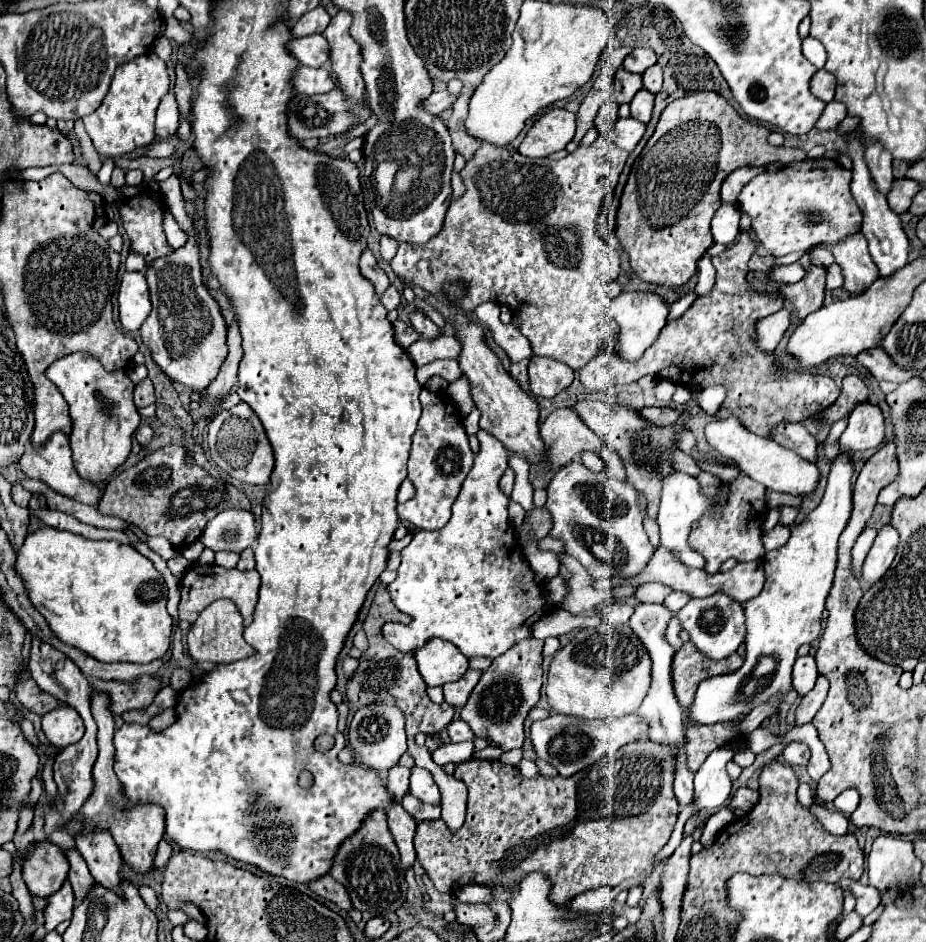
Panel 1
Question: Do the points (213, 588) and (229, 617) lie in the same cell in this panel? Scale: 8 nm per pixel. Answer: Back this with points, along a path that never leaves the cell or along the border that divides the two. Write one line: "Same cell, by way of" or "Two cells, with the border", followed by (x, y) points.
Two cells, with the border (191, 624), (195, 623), (198, 614), (205, 607), (219, 599), (228, 599), (237, 606), (239, 613), (243, 616), (246, 628)

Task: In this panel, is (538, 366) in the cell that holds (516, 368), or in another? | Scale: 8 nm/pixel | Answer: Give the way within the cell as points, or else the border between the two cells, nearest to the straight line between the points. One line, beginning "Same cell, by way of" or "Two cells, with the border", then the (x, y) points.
Two cells, with the border (527, 389), (527, 387), (529, 386), (529, 360)

